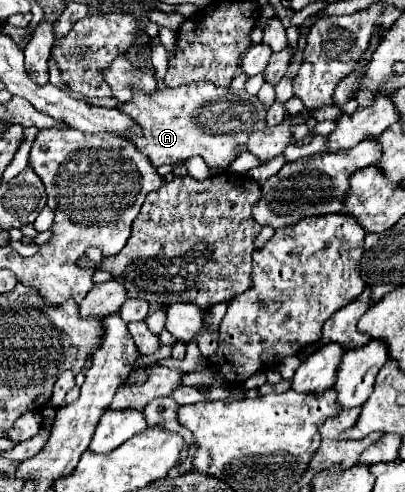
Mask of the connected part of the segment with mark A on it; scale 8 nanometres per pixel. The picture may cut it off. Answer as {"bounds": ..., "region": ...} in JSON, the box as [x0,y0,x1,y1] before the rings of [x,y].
{"bounds":[116,82,268,166],"region":[[[196,82],[178,88],[158,88],[150,94],[132,88],[132,100],[124,102],[120,110],[142,128],[142,134],[124,132],[116,136],[130,140],[150,158],[152,166],[178,164],[192,156],[202,156],[210,166],[230,166],[238,156],[238,146],[242,146],[254,130],[266,128],[268,108],[244,90]]]}

